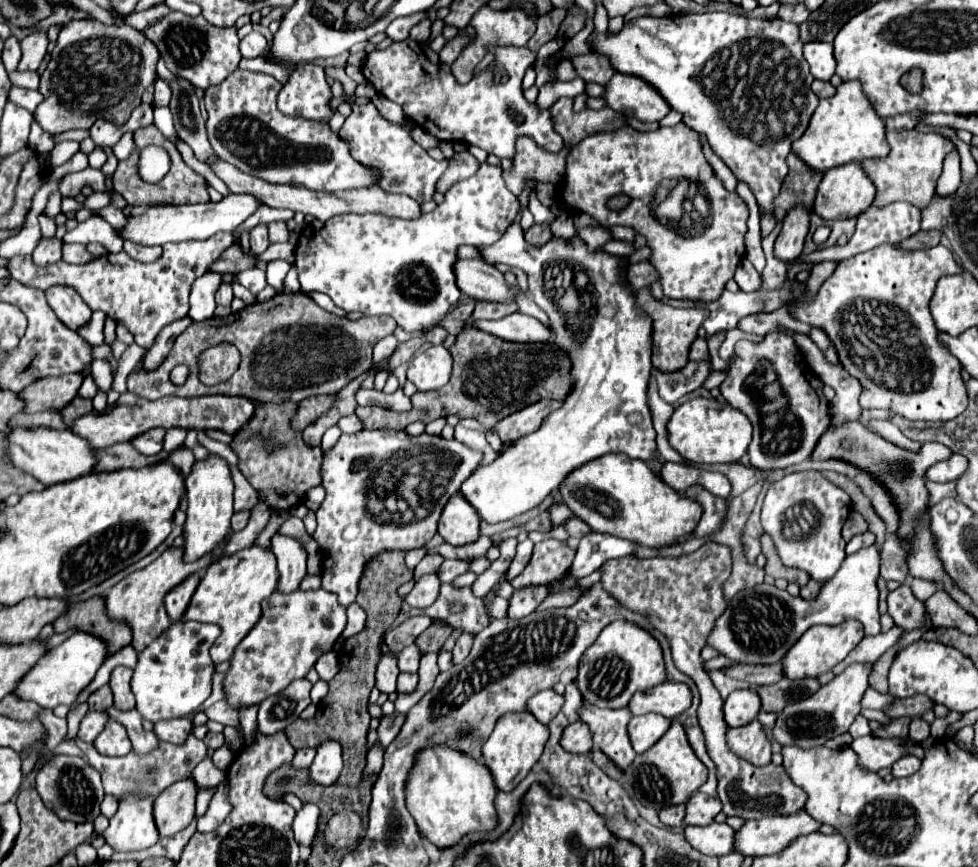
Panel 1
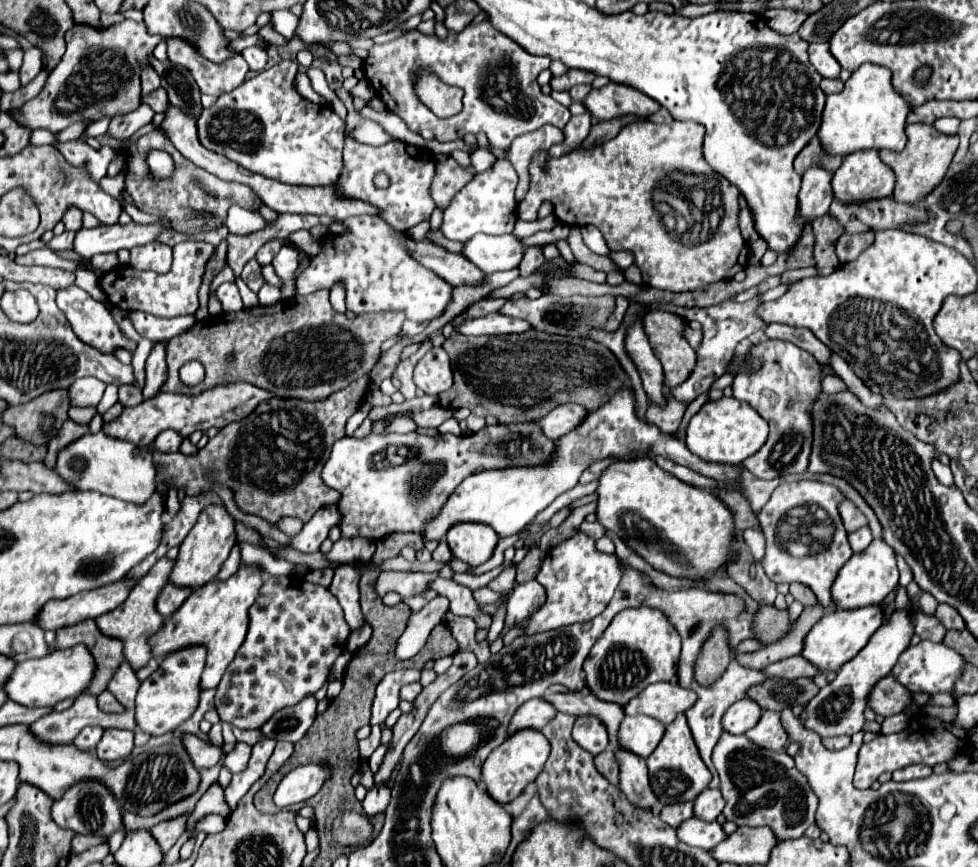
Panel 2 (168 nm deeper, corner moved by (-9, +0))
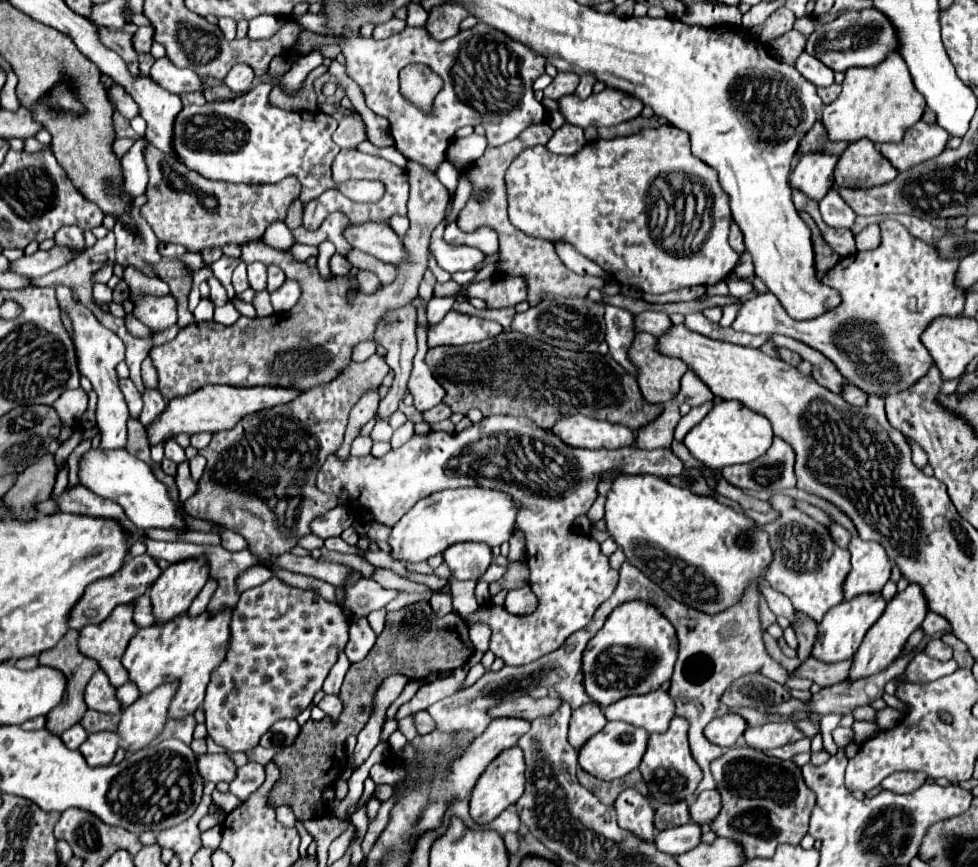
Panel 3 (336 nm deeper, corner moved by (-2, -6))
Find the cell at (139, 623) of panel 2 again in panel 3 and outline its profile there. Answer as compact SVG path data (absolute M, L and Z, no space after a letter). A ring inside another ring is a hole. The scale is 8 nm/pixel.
M128 603L128 605L118 605L106 621L98 623L98 625L86 625L84 629L80 629L80 639L78 639L78 647L84 655L92 657L98 661L100 669L106 671L106 675L110 677L110 683L114 687L120 687L128 681L128 671L124 671L124 665L122 665L122 655L132 639L132 635L136 635L136 623L132 619L132 607L134 603Z

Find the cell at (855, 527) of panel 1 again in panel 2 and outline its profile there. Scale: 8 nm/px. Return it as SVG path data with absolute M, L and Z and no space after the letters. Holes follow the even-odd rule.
M843 499L839 503L839 513L841 513L841 519L845 523L845 529L851 531L851 529L859 529L859 527L865 527L867 525L867 519L865 515L847 499Z

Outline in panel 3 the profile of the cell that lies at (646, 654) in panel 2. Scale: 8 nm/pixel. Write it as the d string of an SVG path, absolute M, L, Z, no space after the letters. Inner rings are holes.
M622 603L616 611L612 611L604 627L588 641L582 657L584 689L596 705L606 709L622 697L644 695L660 689L664 683L670 681L676 659L678 637L672 623L662 617L650 603Z

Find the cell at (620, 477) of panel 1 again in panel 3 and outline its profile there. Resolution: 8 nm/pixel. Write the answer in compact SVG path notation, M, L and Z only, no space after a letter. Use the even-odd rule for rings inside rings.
M618 475L606 497L606 529L626 559L648 579L660 585L670 597L704 613L720 613L734 605L744 587L758 579L772 561L768 535L746 515L738 515L732 507L718 503L714 497L694 495L688 489L674 487L656 475Z

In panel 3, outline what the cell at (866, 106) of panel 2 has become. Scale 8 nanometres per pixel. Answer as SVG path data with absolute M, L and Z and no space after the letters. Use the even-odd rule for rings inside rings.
M890 53L886 61L876 67L852 67L846 71L842 93L824 107L822 123L830 141L854 143L868 139L876 145L900 143L906 129L922 119L924 107L924 97L912 87L912 77L908 75L908 67L904 67L904 59L900 59L898 53Z

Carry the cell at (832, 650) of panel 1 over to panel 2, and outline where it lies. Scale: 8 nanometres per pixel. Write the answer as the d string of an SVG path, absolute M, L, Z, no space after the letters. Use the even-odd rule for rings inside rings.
M867 605L859 609L835 609L825 611L825 615L813 625L813 629L805 637L805 647L801 655L811 661L821 671L839 671L843 663L851 661L871 639L871 635L883 623L883 607L881 605Z

